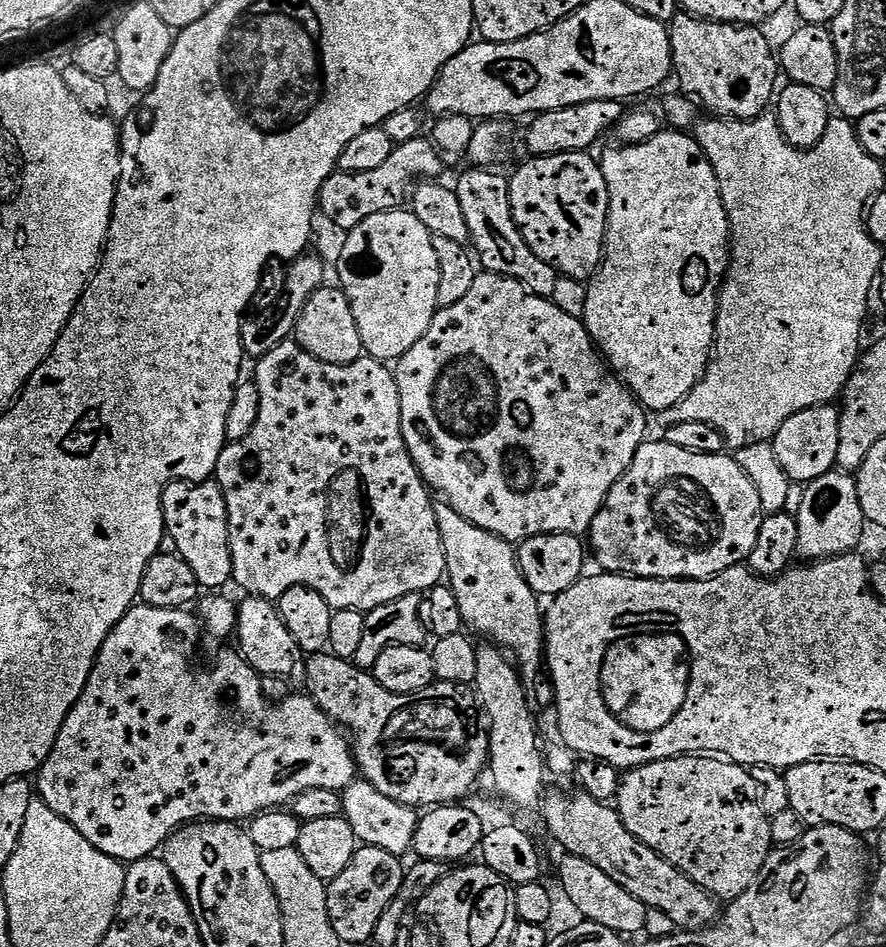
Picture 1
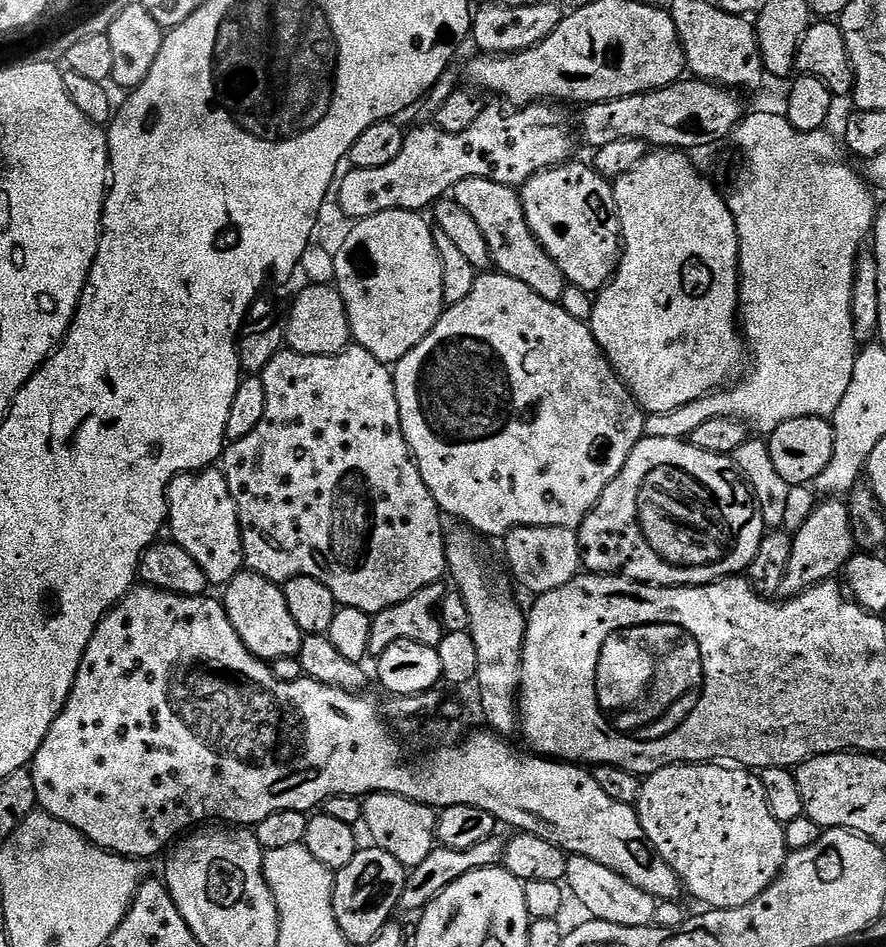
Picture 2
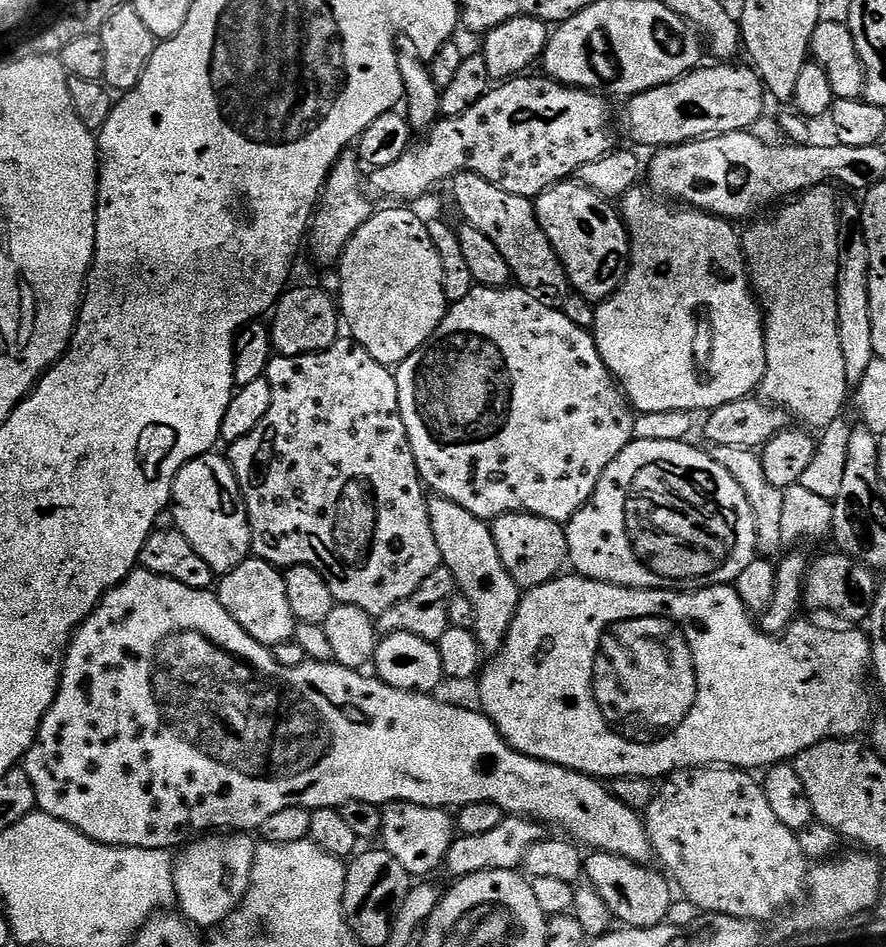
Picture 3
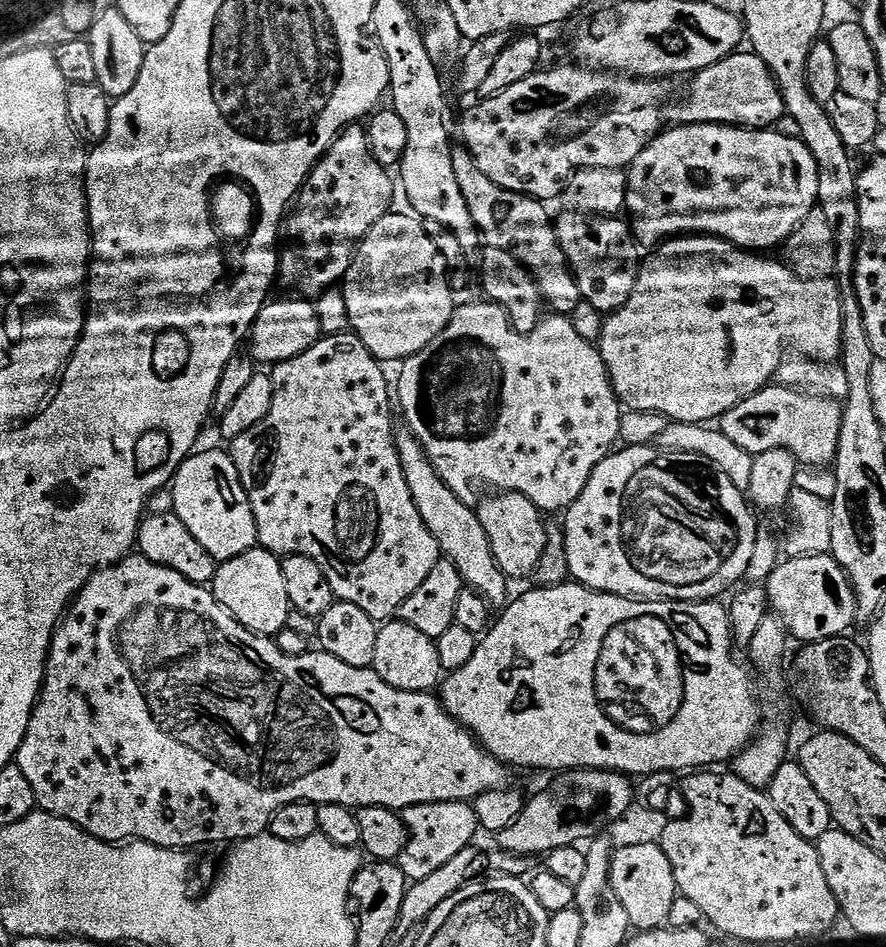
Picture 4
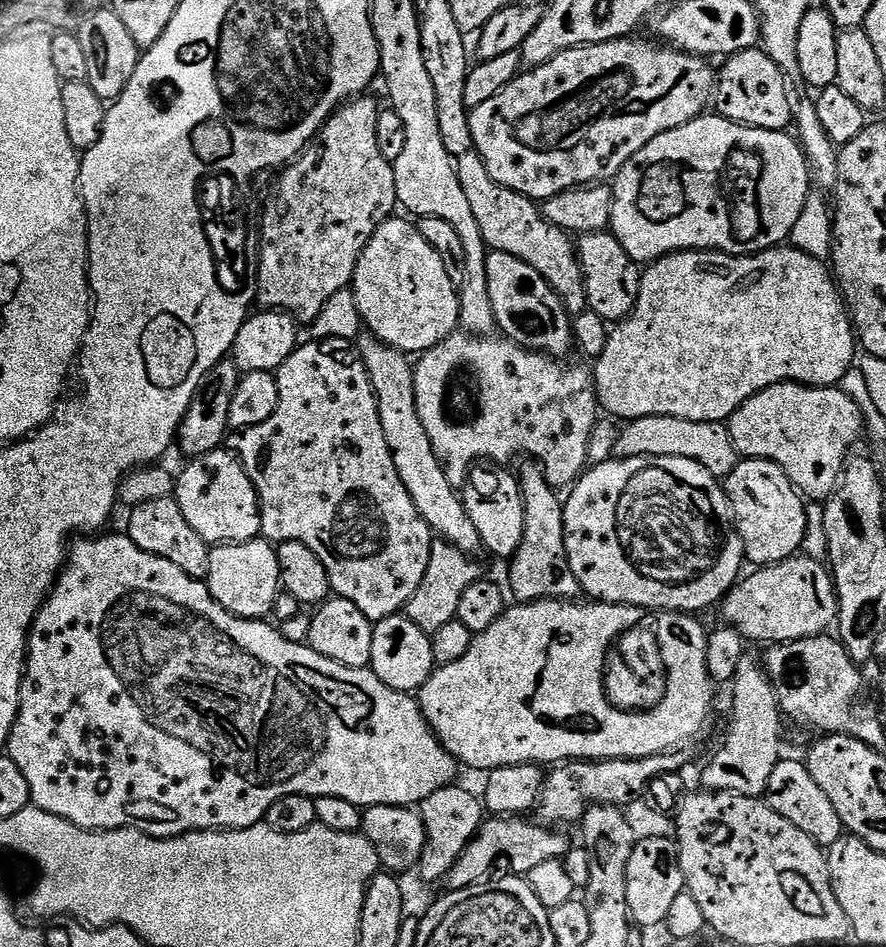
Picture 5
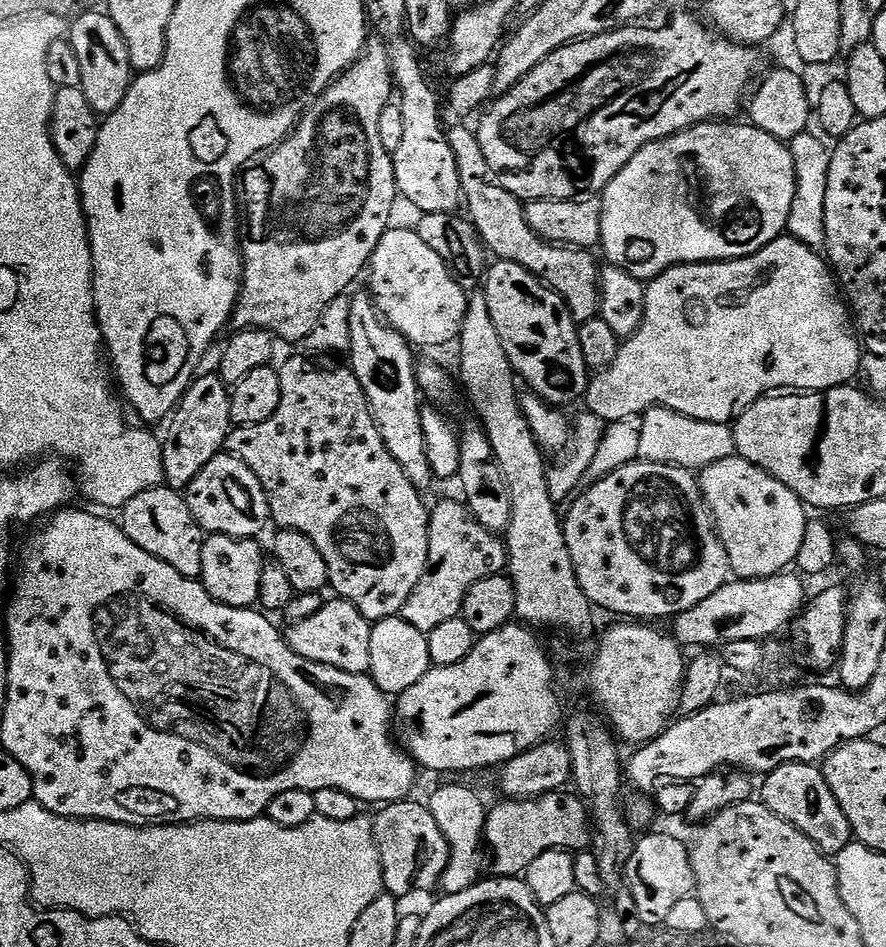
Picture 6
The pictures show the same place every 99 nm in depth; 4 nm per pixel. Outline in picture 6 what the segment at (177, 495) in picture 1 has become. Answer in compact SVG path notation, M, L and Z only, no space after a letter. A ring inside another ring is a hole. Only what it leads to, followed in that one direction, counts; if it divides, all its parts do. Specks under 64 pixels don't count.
M234 455L215 456L190 482L186 489L188 508L205 533L218 536L239 536L241 538L259 537L264 527L269 527L268 499L262 490L262 482Z

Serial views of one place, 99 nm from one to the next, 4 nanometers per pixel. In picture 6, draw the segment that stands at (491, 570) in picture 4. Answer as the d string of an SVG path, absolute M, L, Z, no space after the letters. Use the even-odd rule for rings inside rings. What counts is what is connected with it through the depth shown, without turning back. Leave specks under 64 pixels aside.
M371 295L352 296L350 300L350 346L346 353L347 359L350 358L350 367L352 372L358 378L358 382L362 386L362 390L368 399L368 405L372 411L374 422L378 426L378 434L382 434L382 442L386 446L386 450L390 450L390 454L394 458L394 462L398 462L398 466L402 466L402 470L406 474L406 478L410 478L410 482L416 488L427 490L431 484L434 484L434 477L430 470L430 458L426 458L426 442L422 434L422 393L418 382L416 381L417 357L412 357L414 353L413 345L402 334L398 334L396 328L391 328L385 322L376 309L376 304L372 300Z

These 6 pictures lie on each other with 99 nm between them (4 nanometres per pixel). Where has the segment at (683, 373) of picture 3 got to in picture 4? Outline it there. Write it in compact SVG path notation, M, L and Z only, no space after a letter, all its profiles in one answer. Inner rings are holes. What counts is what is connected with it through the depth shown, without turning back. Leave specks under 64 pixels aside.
M689 234L669 238L653 252L656 253L649 260L647 257L641 263L634 294L630 294L626 306L622 306L605 319L598 345L602 362L606 366L609 378L612 379L612 389L615 390L621 405L627 406L631 411L657 412L668 421L677 424L708 424L719 421L720 417L726 415L734 406L738 406L746 398L769 387L786 359L784 351L787 348L793 348L796 351L793 353L800 358L821 362L839 361L842 350L842 298L840 297L840 284L835 279L824 274L813 276L801 274L795 267L789 266L787 263L784 265L779 264L776 260L763 260L760 257L763 255L738 248L729 240L719 240L717 236Z

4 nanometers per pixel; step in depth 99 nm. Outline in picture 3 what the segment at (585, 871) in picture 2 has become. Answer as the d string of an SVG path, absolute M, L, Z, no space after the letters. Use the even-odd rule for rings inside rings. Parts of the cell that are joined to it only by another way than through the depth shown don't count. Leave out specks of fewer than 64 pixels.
M593 851L591 855L586 860L587 883L603 898L621 925L629 928L653 928L667 921L674 899L674 888L663 871L655 872L652 866L635 864L621 856L611 856L608 852Z

